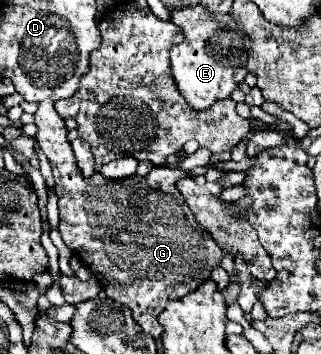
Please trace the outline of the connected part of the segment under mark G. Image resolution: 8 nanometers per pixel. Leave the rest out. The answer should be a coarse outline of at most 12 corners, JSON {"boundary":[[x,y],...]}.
{"boundary":[[54,100],[36,140],[60,236],[158,338],[158,314],[222,250],[180,168],[78,172]]}

